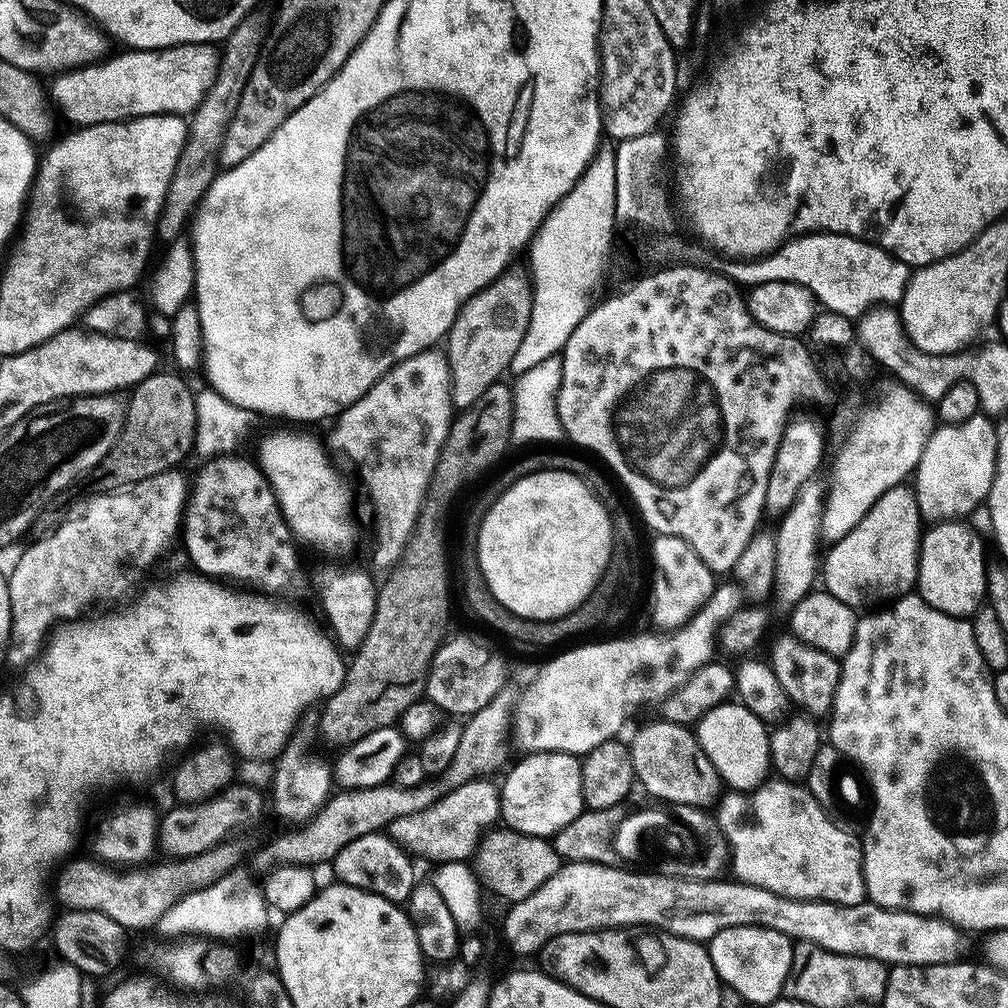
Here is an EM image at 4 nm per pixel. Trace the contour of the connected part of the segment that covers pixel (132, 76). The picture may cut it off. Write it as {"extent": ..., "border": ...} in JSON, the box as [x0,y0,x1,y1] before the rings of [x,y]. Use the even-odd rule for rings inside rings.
{"extent":[52,43,216,126],"border":[[[210,43],[124,50],[121,56],[109,55],[99,62],[60,72],[53,79],[52,100],[72,126],[109,124],[133,116],[191,114],[216,80],[216,48]]]}

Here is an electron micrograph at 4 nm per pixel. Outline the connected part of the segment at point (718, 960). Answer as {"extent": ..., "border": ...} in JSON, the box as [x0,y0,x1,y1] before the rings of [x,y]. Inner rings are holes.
{"extent":[706,924,793,1005],"border":[[[759,924],[731,925],[722,929],[715,937],[707,941],[706,947],[716,967],[716,973],[727,987],[738,990],[738,994],[749,1005],[771,1005],[784,991],[786,974],[790,970],[793,941],[778,930],[761,928]]]}

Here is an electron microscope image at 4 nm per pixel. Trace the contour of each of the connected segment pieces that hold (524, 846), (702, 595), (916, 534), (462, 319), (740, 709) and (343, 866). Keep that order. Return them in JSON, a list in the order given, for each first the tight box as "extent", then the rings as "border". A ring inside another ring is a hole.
[{"extent":[474,830,562,902],"border":[[[492,830],[485,835],[474,853],[475,871],[485,885],[489,884],[502,899],[515,902],[530,898],[550,878],[554,878],[562,867],[562,859],[543,836],[527,836],[521,832]]]},{"extent":[652,535,714,630],"border":[[[657,535],[655,539],[652,544],[652,568],[656,571],[656,577],[652,580],[652,620],[656,624],[653,625],[660,630],[675,630],[692,619],[700,607],[712,597],[714,573],[682,537]]]},{"extent":[822,485,922,608],"border":[[[900,485],[898,487],[891,488],[882,496],[882,498],[876,500],[874,506],[870,508],[862,520],[858,522],[858,526],[852,531],[848,531],[838,541],[835,541],[829,548],[831,548],[825,562],[822,562],[822,568],[824,564],[824,588],[825,591],[831,593],[832,596],[838,598],[840,602],[852,606],[853,608],[859,608],[872,602],[878,602],[877,604],[889,601],[890,599],[897,599],[903,595],[907,595],[916,585],[917,570],[919,568],[919,540],[922,535],[922,517],[920,515],[920,508],[917,505],[915,493],[906,486]]]},{"extent":[446,274,532,410],"border":[[[505,274],[496,277],[491,284],[472,296],[460,307],[460,313],[452,324],[446,337],[446,355],[448,358],[448,370],[451,378],[452,406],[453,409],[463,410],[470,408],[474,401],[482,398],[490,385],[501,379],[510,366],[510,358],[518,350],[522,338],[526,334],[526,326],[530,322],[530,306],[532,305],[532,287],[527,279],[520,276]]]},{"extent":[694,702,769,794],"border":[[[739,702],[716,704],[705,716],[696,721],[694,735],[702,746],[706,758],[710,758],[716,775],[725,785],[728,783],[729,789],[745,794],[751,793],[759,788],[769,775],[769,729],[765,721],[758,719],[744,704]]]},{"extent":[335,832,418,905],"border":[[[380,832],[368,833],[349,841],[335,856],[335,879],[339,883],[378,894],[391,900],[393,904],[403,905],[411,898],[418,883],[416,868],[412,865],[414,860],[404,848],[402,850],[395,844],[397,841],[391,835],[390,837],[384,835],[386,834]]]}]

